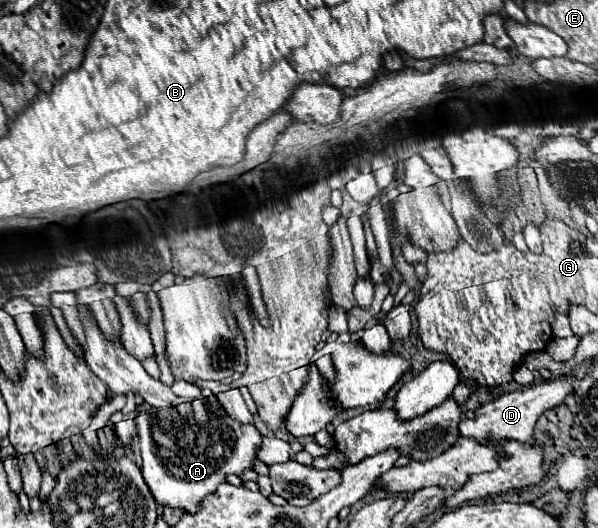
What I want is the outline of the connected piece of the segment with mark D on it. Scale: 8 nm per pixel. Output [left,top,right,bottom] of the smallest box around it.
[459,376,575,444]

